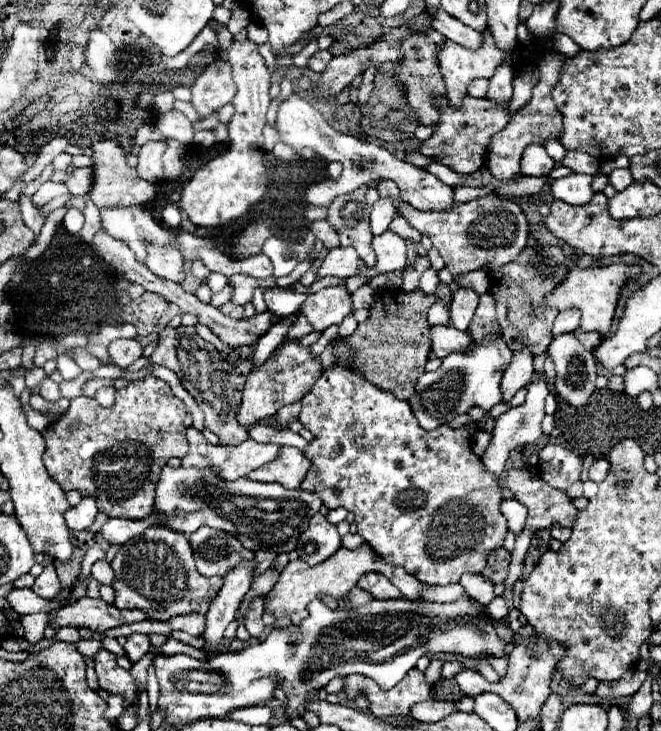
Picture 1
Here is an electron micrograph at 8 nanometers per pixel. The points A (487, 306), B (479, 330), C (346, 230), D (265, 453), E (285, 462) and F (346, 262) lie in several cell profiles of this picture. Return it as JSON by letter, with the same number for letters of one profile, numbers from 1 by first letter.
{"A":1,"B":1,"C":2,"D":3,"E":4,"F":5}

